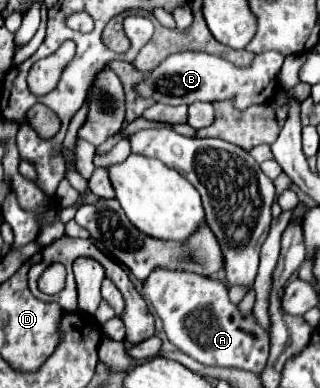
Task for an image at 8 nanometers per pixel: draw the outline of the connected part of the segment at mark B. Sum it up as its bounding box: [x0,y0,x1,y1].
[137,51,283,109]

